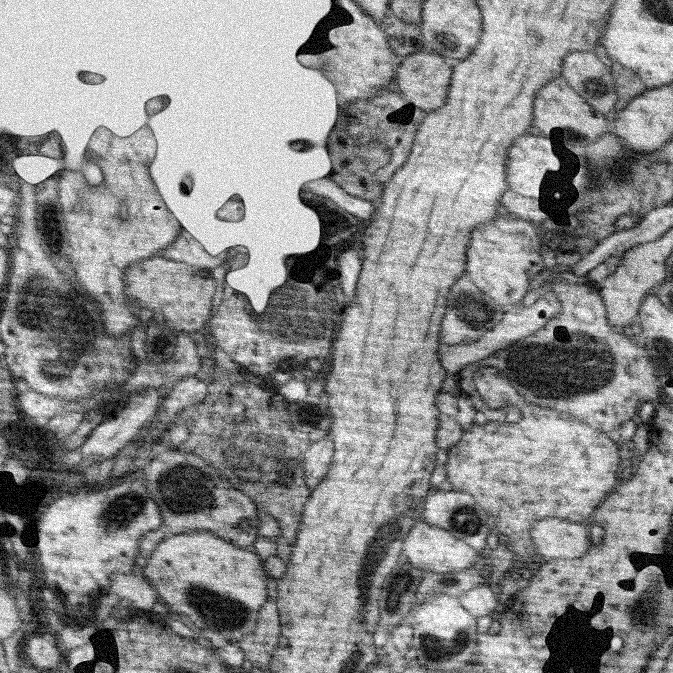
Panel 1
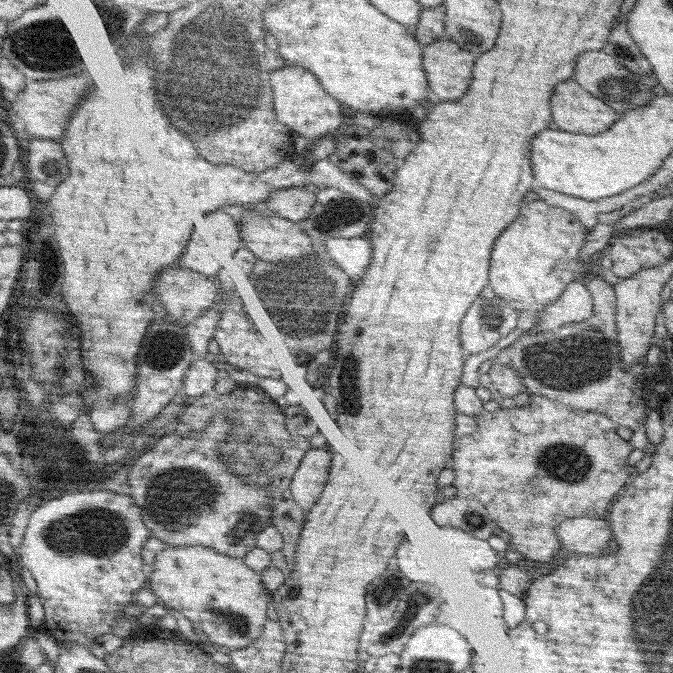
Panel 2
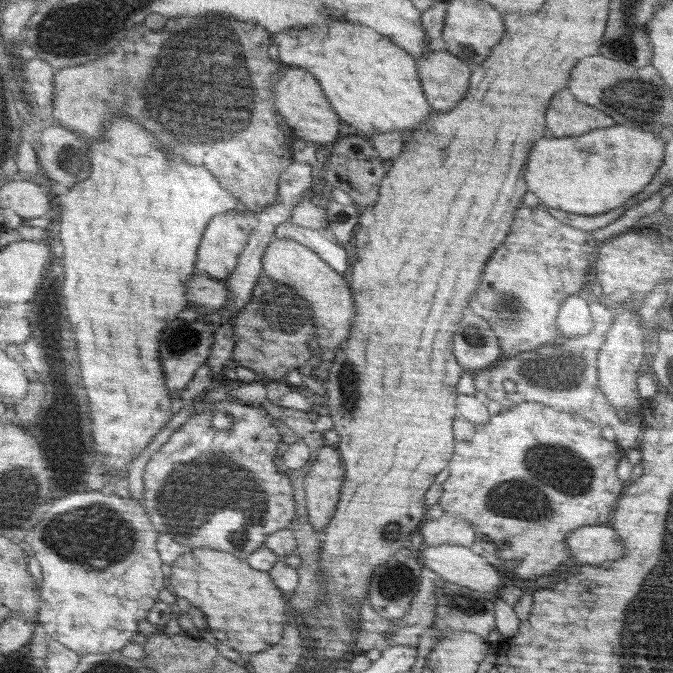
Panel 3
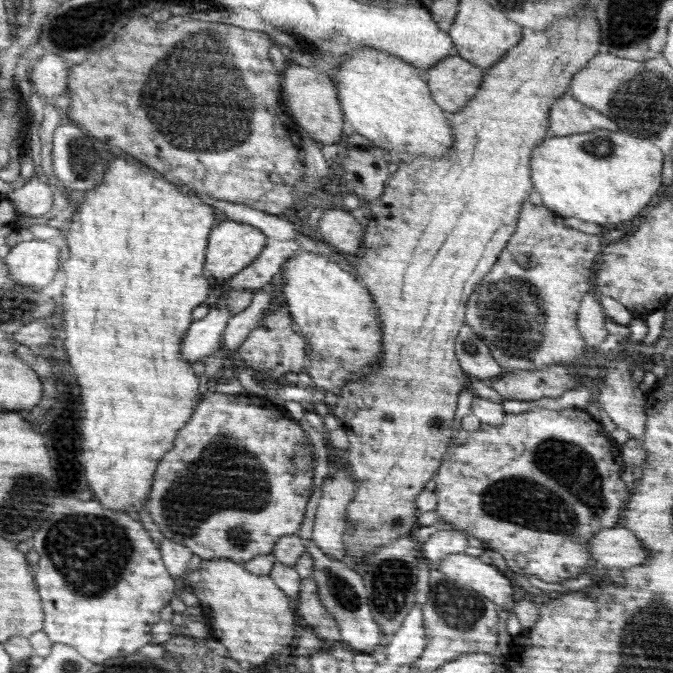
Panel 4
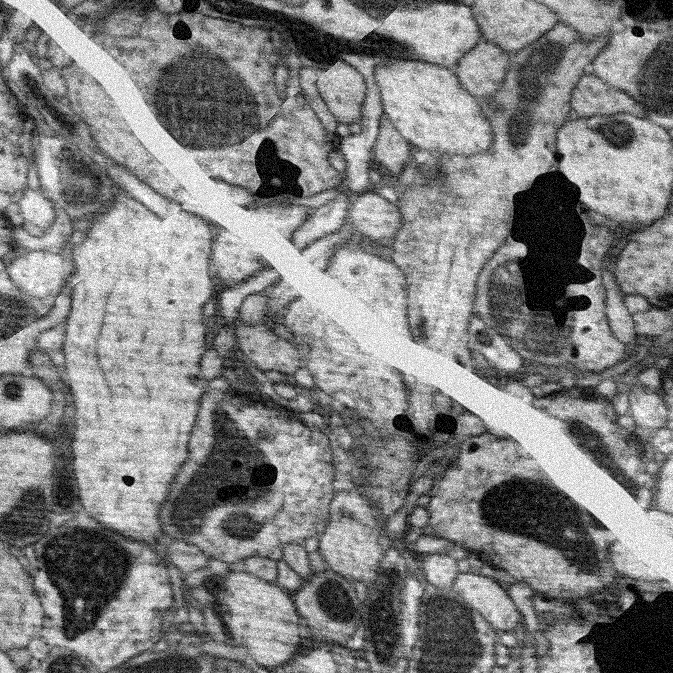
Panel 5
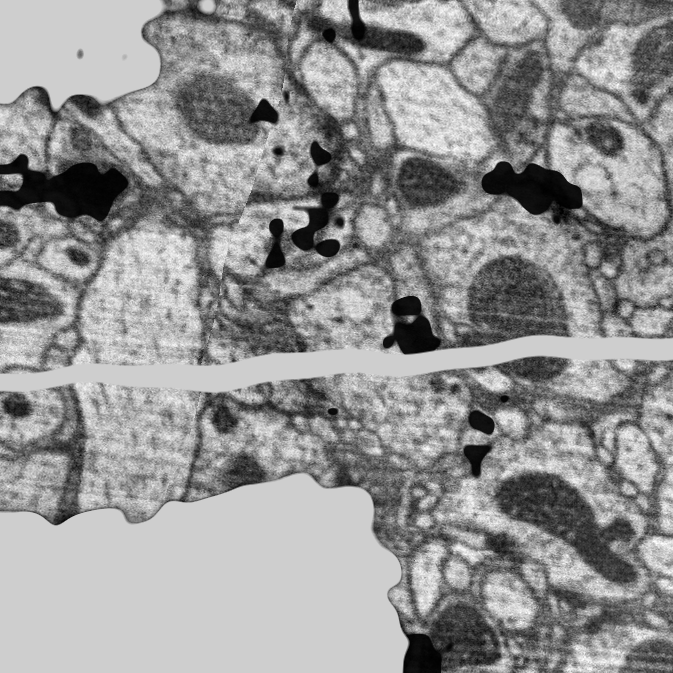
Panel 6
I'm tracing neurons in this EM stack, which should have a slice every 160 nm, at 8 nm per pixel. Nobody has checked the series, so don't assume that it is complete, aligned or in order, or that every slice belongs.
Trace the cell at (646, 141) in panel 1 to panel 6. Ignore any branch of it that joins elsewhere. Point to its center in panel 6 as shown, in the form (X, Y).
(614, 171)

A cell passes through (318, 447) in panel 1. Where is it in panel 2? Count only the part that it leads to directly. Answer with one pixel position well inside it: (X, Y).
(308, 482)

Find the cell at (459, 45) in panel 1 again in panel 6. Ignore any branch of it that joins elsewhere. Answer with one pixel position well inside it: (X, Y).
(504, 17)

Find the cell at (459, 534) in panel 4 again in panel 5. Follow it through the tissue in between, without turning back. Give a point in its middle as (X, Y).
(442, 570)

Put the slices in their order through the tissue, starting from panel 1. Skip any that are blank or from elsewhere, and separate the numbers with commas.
1, 2, 3, 4, 5, 6

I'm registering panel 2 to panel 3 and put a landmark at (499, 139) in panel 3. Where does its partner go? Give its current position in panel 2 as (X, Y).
(512, 130)

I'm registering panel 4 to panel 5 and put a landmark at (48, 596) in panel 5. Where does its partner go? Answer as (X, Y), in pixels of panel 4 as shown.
(50, 591)

